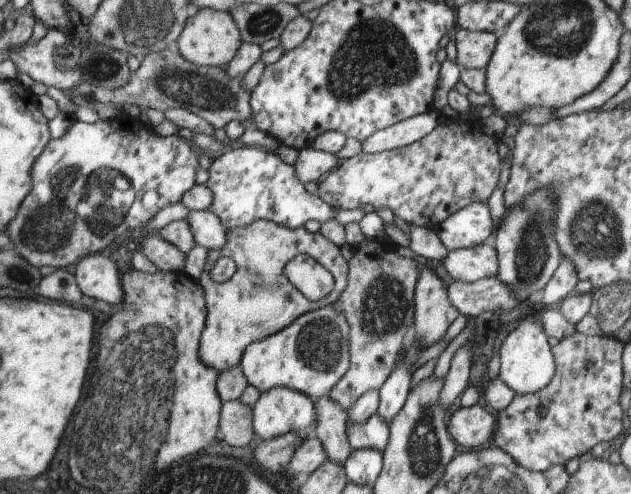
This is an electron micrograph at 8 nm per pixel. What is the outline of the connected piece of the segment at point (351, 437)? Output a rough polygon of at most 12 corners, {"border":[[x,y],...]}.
{"border":[[377,411],[346,429],[353,450],[381,452],[389,424]]}

